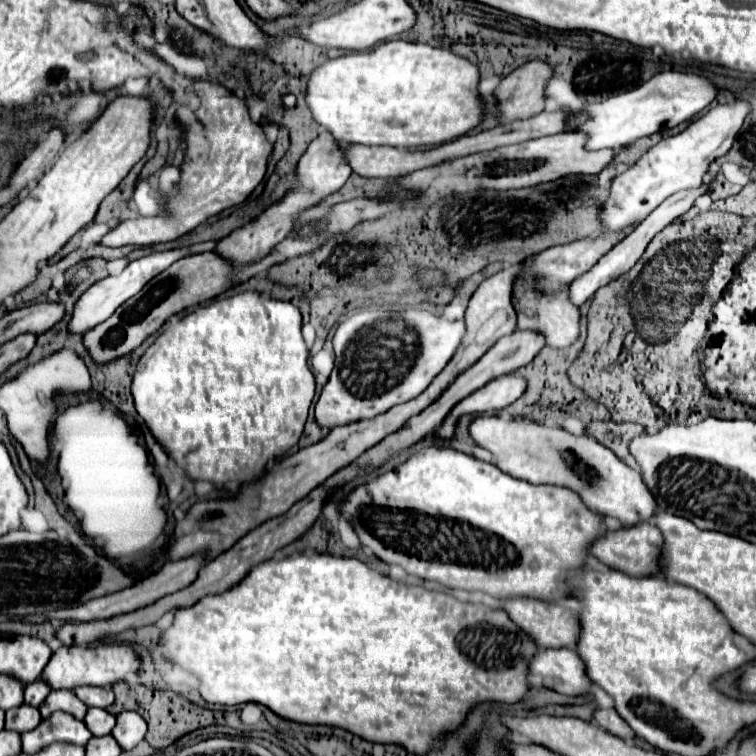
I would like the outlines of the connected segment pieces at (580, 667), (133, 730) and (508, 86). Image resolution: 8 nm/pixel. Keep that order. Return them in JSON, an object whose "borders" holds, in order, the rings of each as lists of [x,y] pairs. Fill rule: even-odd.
{"borders":[[[[568,648],[538,650],[530,662],[530,674],[540,676],[546,688],[566,696],[586,696],[592,686],[584,662]]],[[[120,712],[120,716],[116,716],[116,726],[112,730],[112,736],[116,738],[122,750],[130,750],[140,740],[144,740],[144,732],[146,724],[138,712]]],[[[532,60],[510,72],[500,86],[496,96],[502,110],[502,122],[528,118],[544,110],[546,94],[544,88],[554,78],[554,70],[548,62]]]]}

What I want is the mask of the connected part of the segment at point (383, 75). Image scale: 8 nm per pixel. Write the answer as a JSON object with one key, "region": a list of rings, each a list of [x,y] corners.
{"region":[[[388,40],[376,50],[326,60],[308,80],[306,102],[314,120],[346,144],[440,146],[468,134],[484,120],[478,82],[478,66],[446,48]]]}

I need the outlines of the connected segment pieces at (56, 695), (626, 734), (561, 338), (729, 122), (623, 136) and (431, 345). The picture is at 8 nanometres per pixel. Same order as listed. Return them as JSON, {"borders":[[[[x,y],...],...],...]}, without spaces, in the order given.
{"borders":[[[[52,690],[52,692],[48,694],[48,698],[40,704],[40,714],[42,714],[42,718],[48,718],[48,716],[50,716],[52,712],[56,712],[56,710],[68,712],[68,714],[72,714],[74,718],[82,720],[82,718],[86,716],[88,706],[86,706],[82,700],[78,700],[76,694],[70,692],[70,690]]],[[[598,710],[598,712],[594,712],[594,722],[600,728],[612,732],[614,736],[620,736],[626,742],[632,742],[636,738],[636,734],[632,732],[632,728],[618,716],[616,710]]],[[[520,270],[520,274],[514,278],[512,304],[514,304],[516,316],[518,316],[516,328],[520,328],[520,330],[532,328],[532,330],[542,332],[546,336],[548,346],[564,348],[564,346],[570,346],[578,338],[578,320],[580,320],[578,308],[572,306],[572,302],[568,300],[568,294],[564,290],[550,296],[546,292],[546,288],[542,286],[540,278],[534,276],[534,270],[530,270],[530,272]]],[[[736,100],[732,104],[718,104],[696,122],[692,122],[684,132],[662,138],[632,168],[628,168],[628,172],[612,180],[610,198],[600,212],[600,226],[626,228],[628,224],[644,220],[658,204],[662,204],[674,192],[684,188],[698,188],[704,174],[708,172],[708,166],[730,150],[748,112],[750,104],[744,100]]],[[[660,72],[630,92],[586,106],[592,118],[580,130],[588,132],[588,146],[592,150],[628,146],[638,138],[662,132],[666,128],[676,128],[678,124],[696,116],[716,98],[716,92],[718,88],[714,82],[704,76],[692,72]]],[[[364,308],[348,314],[336,334],[336,364],[316,404],[316,422],[324,432],[364,418],[376,418],[388,408],[416,398],[448,364],[464,336],[464,322],[448,322],[430,310],[404,308],[386,312]]]]}

